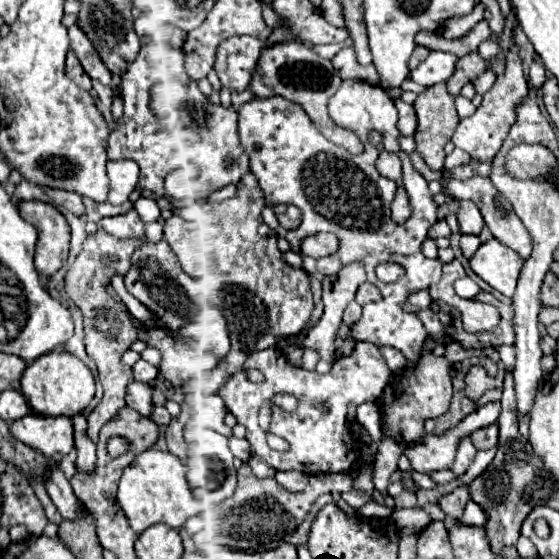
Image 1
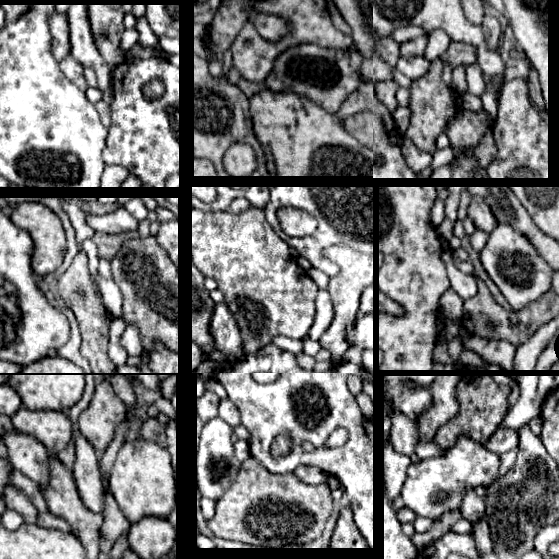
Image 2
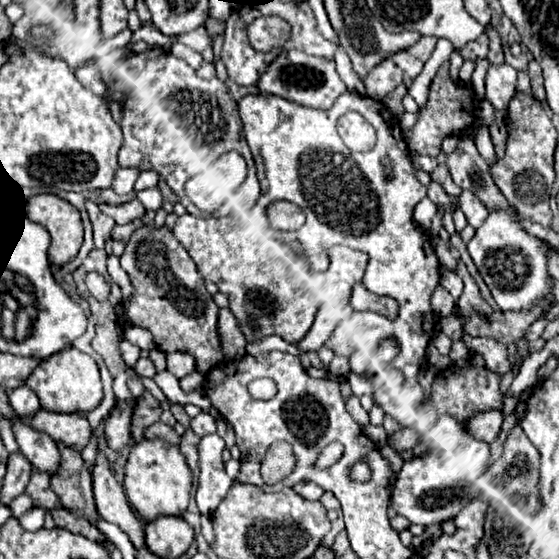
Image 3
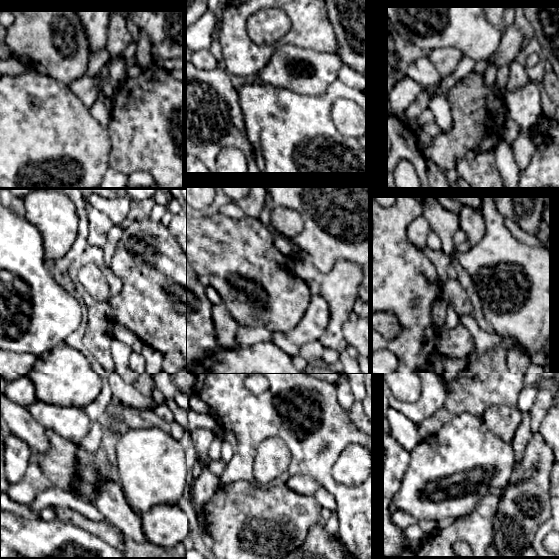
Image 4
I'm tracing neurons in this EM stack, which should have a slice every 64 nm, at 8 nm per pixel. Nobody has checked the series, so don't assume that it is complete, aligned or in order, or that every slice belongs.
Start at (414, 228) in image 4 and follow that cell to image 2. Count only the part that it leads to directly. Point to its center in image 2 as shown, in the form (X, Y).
(438, 214)

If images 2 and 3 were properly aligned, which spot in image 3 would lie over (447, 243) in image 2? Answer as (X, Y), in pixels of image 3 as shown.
(436, 241)

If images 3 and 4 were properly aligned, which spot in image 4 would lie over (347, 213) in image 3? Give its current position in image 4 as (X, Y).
(347, 219)

